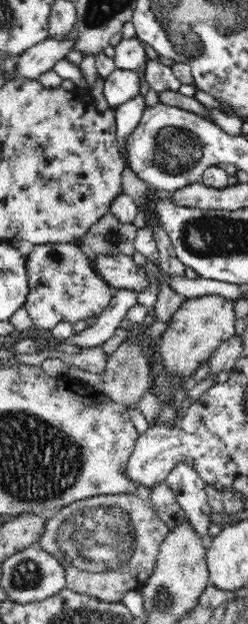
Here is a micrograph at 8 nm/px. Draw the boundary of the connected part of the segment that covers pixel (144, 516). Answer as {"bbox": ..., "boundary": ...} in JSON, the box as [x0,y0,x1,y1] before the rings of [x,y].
{"bbox":[36,494,170,604],"boundary":[[[110,494],[78,500],[48,514],[46,528],[36,546],[62,562],[68,590],[122,604],[126,592],[140,592],[154,574],[160,544],[168,534],[170,530],[154,512],[152,500],[142,500],[136,494]]]}

